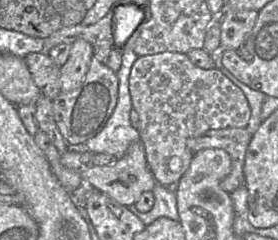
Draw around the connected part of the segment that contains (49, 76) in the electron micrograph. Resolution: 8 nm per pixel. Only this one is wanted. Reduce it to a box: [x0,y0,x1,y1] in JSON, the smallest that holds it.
[24,52,61,99]

